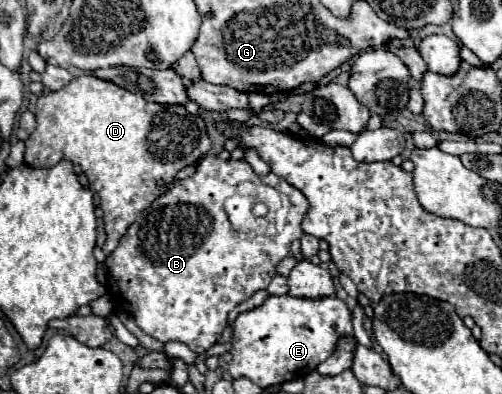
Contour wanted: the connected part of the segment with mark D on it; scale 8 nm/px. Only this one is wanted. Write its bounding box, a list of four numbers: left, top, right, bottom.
[25,74,211,256]

